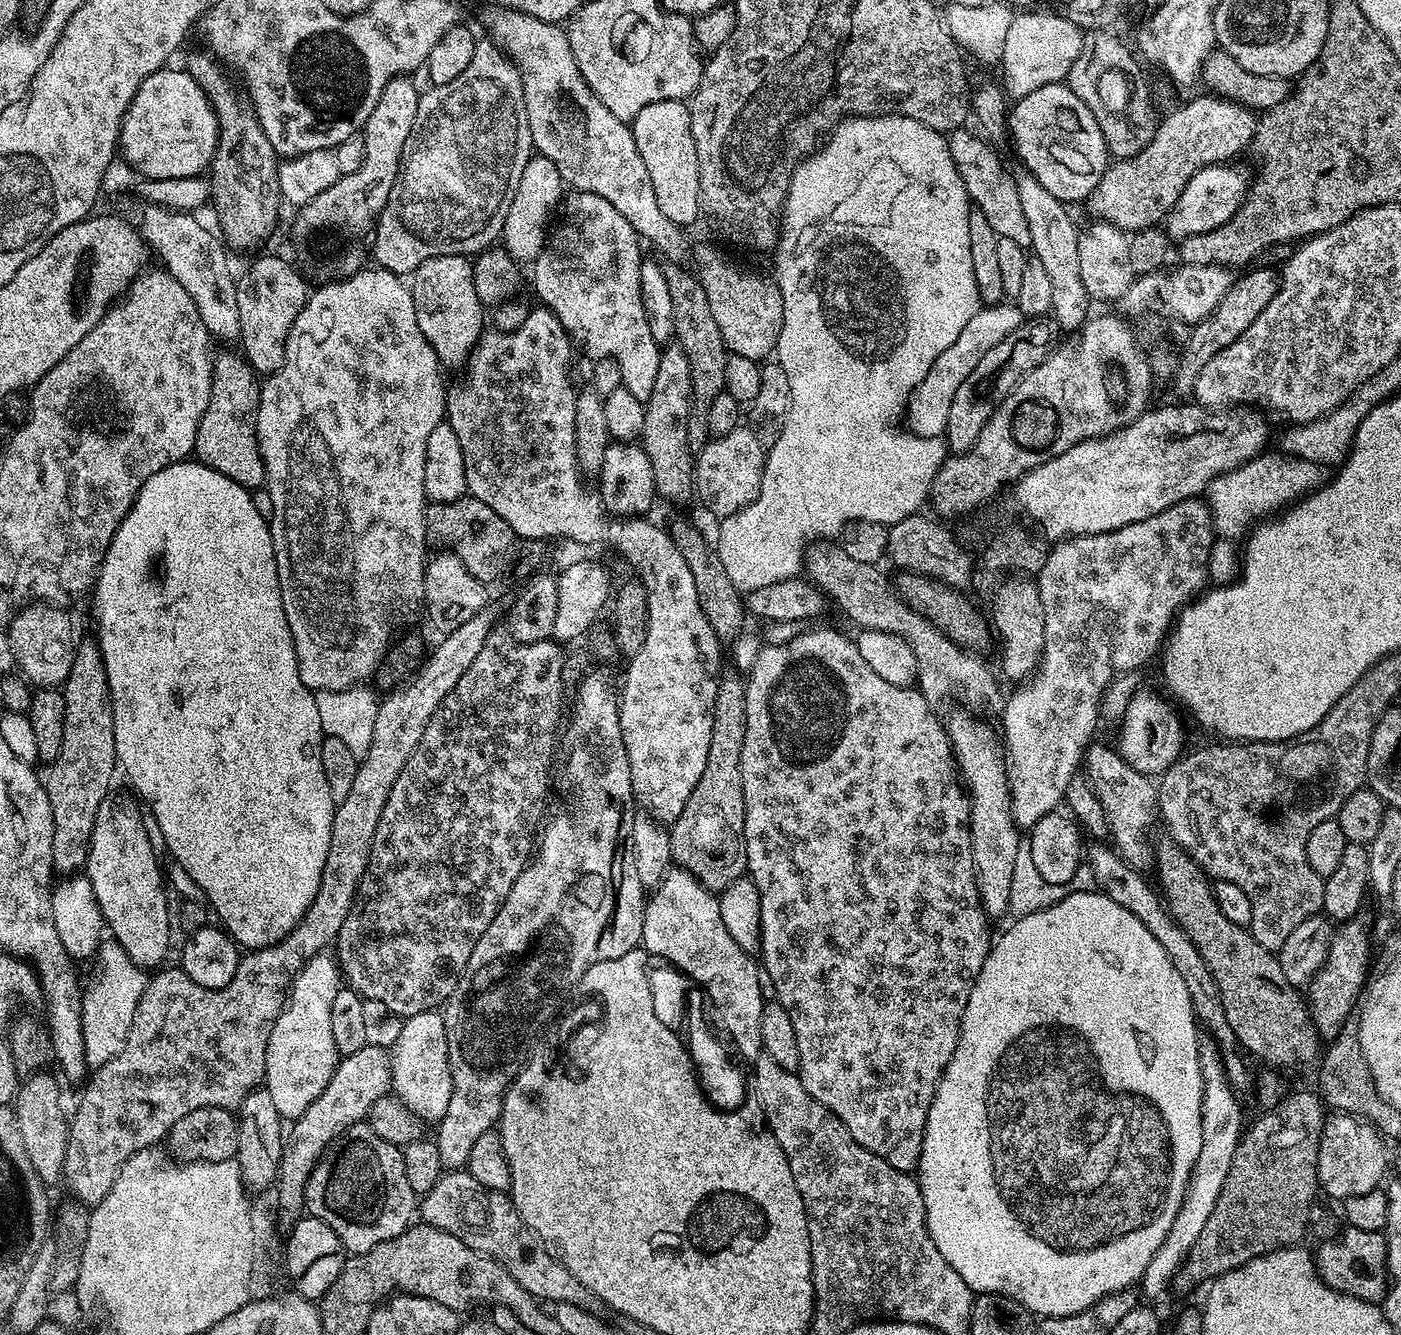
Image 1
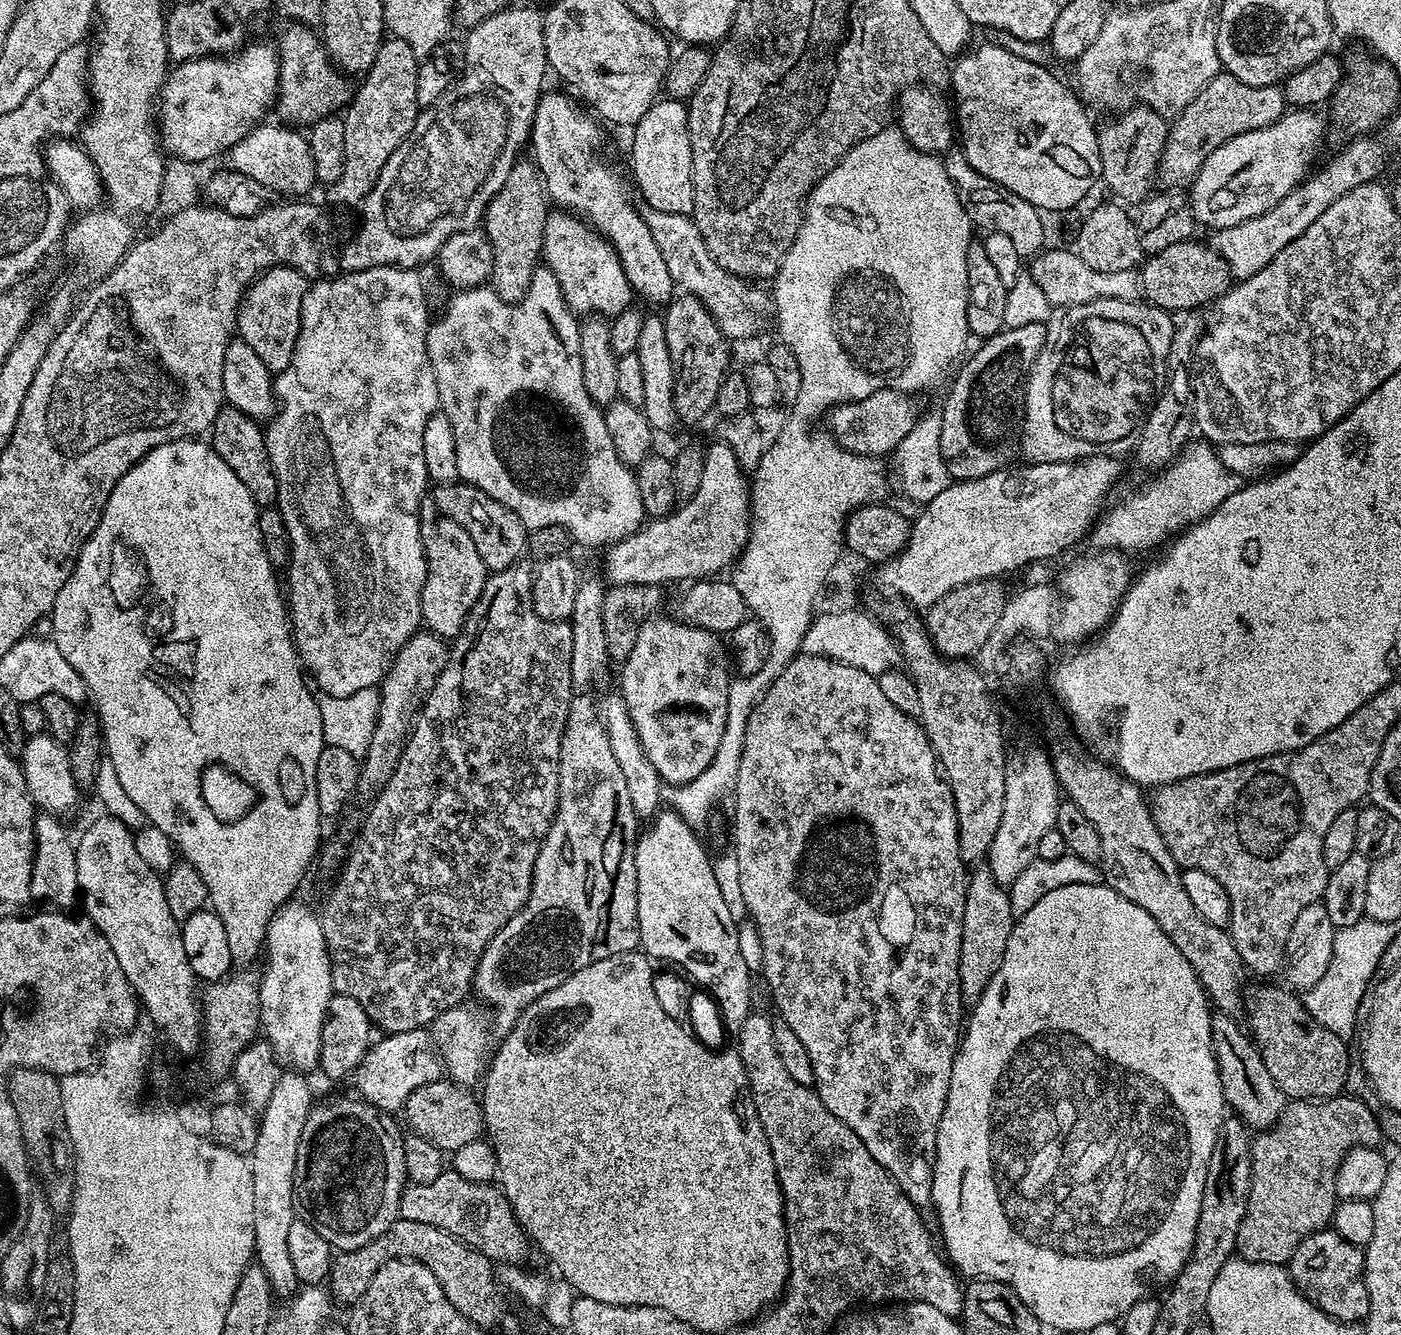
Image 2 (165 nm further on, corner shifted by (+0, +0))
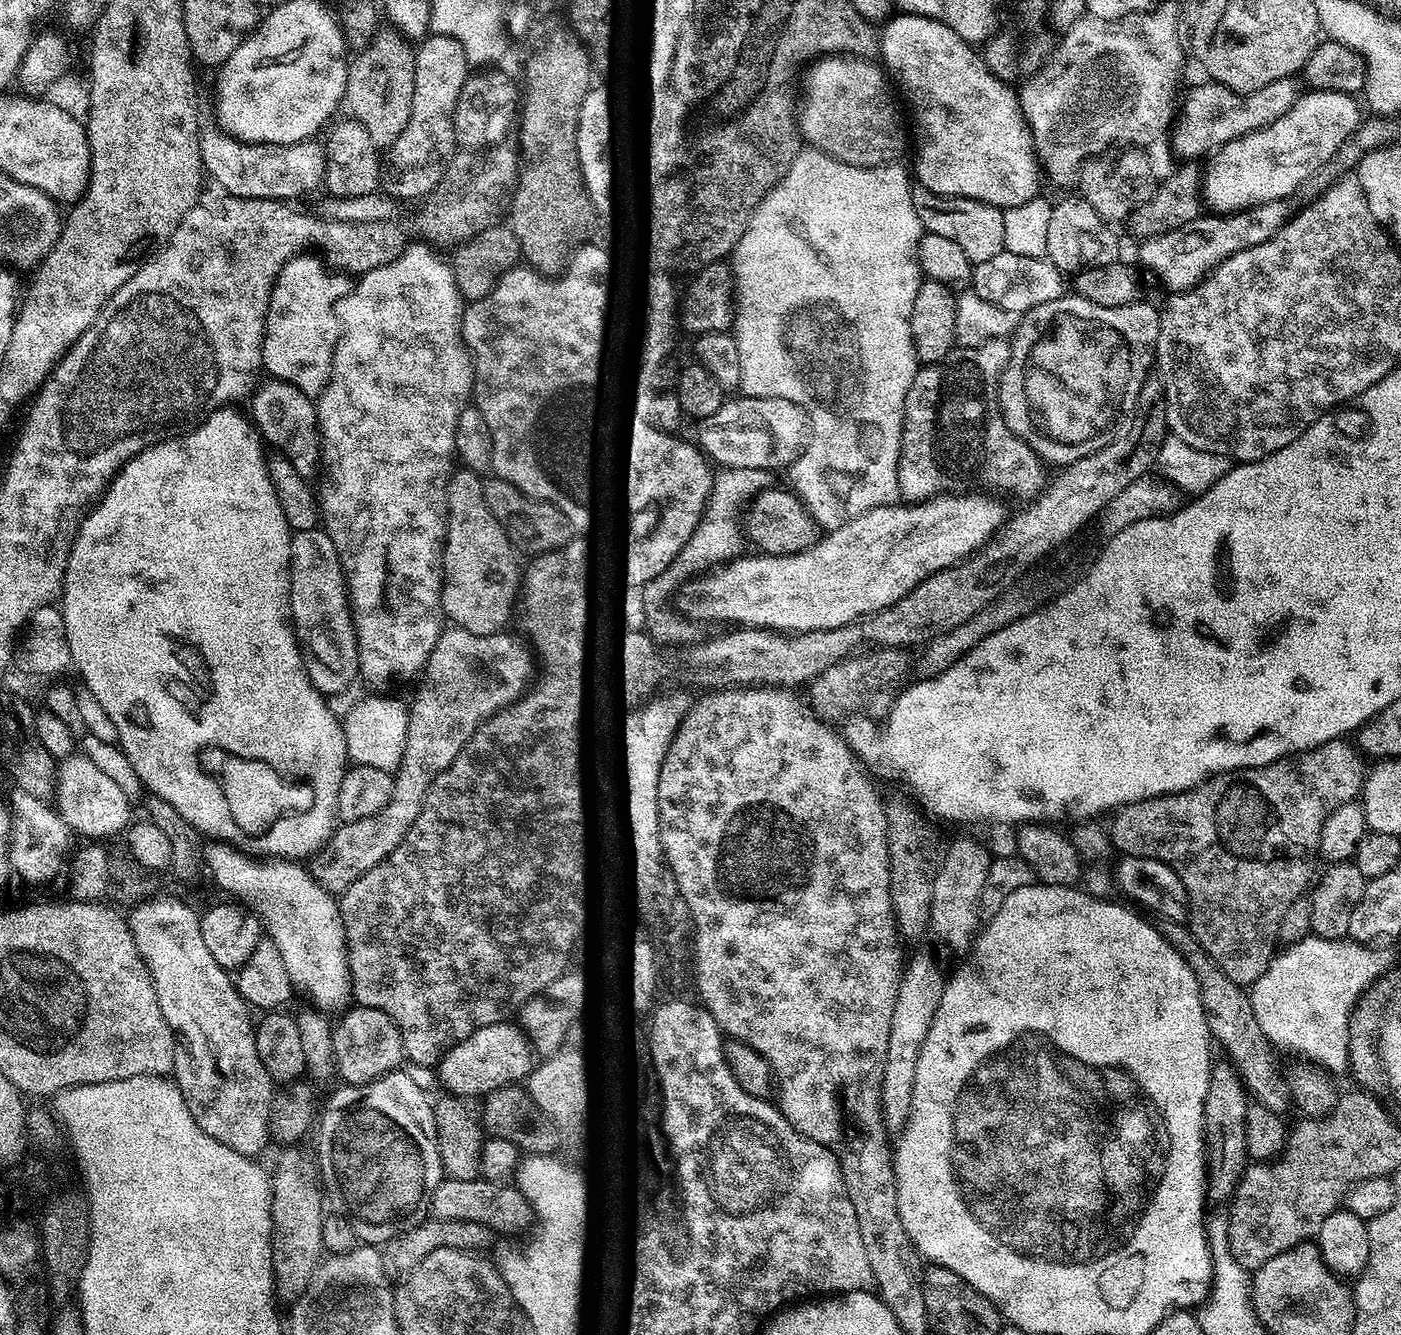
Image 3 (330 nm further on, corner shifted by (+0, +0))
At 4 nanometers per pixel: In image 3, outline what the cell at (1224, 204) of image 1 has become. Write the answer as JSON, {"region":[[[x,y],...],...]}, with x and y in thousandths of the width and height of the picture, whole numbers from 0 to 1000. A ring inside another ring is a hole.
{"region":[[[934,67],[928,71],[912,91],[904,94],[897,99],[889,100],[879,105],[867,115],[865,124],[861,126],[861,133],[858,138],[858,147],[866,153],[866,157],[872,160],[887,159],[896,153],[903,153],[910,150],[919,150],[921,144],[925,144],[936,132],[941,130],[947,121],[968,99],[972,92],[971,87],[971,76],[964,69],[943,69]]]}

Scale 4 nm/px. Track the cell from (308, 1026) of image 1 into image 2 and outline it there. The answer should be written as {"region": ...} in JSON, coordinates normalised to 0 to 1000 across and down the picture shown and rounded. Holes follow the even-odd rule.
{"region":[[[206,676],[198,683],[196,688],[191,694],[191,703],[190,705],[190,714],[191,713],[191,723],[188,725],[188,731],[185,732],[186,735],[186,769],[188,775],[191,781],[193,782],[197,793],[201,798],[205,799],[206,801],[211,801],[215,804],[222,804],[222,800],[225,801],[228,796],[228,781],[230,781],[230,769],[231,768],[231,760],[234,756],[236,748],[238,745],[237,742],[237,730],[236,730],[236,718],[234,717],[234,709],[233,709],[233,703],[230,700],[230,694],[228,693],[228,685],[225,682],[222,683],[217,677],[211,677],[212,676]]]}

